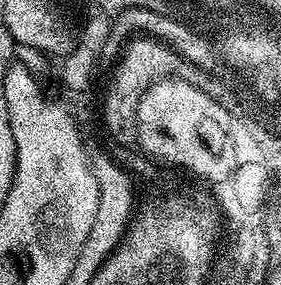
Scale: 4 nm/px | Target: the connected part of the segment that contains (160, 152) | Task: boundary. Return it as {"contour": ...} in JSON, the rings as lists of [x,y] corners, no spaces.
{"contour":[[[159,78],[143,91],[138,98],[138,109],[134,111],[135,128],[134,136],[139,149],[150,160],[159,165],[171,164],[174,168],[183,168],[186,172],[191,172],[194,176],[203,176],[206,180],[218,180],[222,175],[229,173],[232,168],[231,158],[222,150],[222,140],[224,144],[223,133],[217,132],[227,123],[226,112],[202,90],[198,84],[188,85],[181,78]]]}

